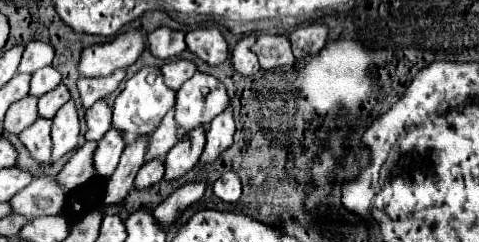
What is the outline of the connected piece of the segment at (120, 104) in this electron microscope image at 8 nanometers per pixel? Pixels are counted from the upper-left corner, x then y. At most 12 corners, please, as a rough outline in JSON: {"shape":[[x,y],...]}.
{"shape":[[149,66],[129,78],[113,104],[127,144],[151,134],[175,104]]}

